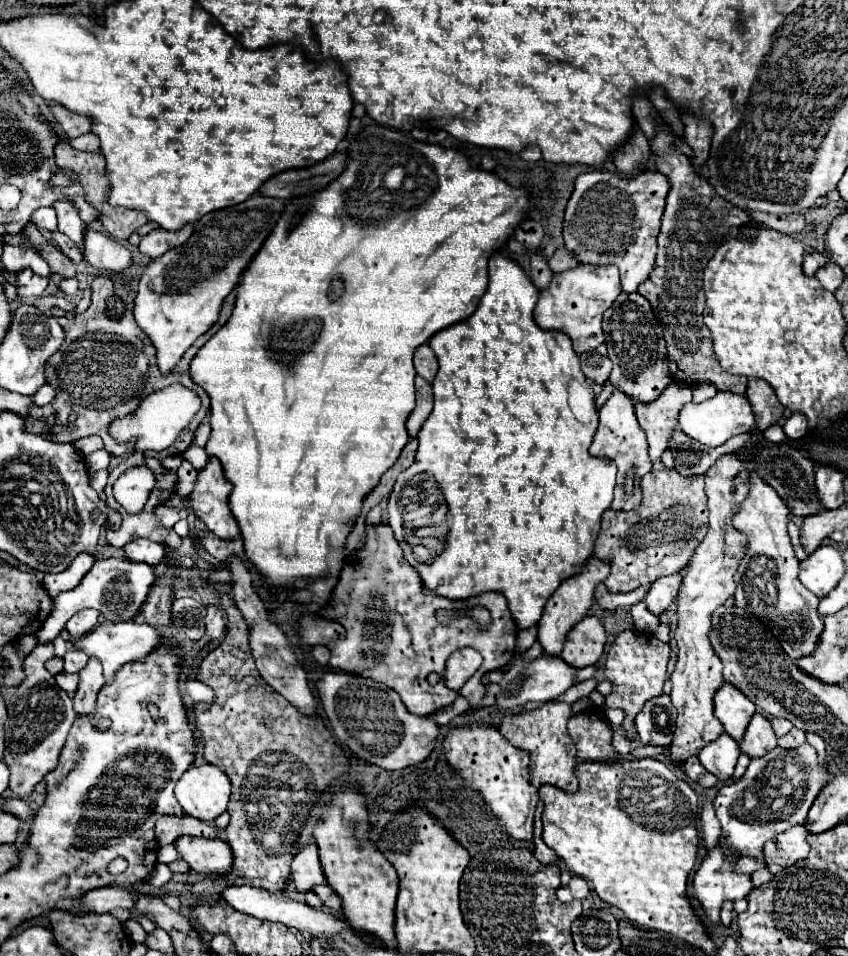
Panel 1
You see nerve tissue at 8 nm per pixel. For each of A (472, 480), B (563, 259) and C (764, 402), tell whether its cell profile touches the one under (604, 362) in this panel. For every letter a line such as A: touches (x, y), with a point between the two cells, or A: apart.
A: touches (581, 369)
B: apart
C: apart

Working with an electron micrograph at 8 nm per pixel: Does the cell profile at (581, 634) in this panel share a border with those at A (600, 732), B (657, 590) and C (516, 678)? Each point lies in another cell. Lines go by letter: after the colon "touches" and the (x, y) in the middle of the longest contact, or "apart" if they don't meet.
A: apart
B: apart
C: touches (567, 662)

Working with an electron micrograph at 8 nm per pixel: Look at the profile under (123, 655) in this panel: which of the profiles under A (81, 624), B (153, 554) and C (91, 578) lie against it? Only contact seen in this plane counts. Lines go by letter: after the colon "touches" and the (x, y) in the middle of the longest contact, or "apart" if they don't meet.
A: touches (89, 632)
B: apart
C: touches (117, 621)

